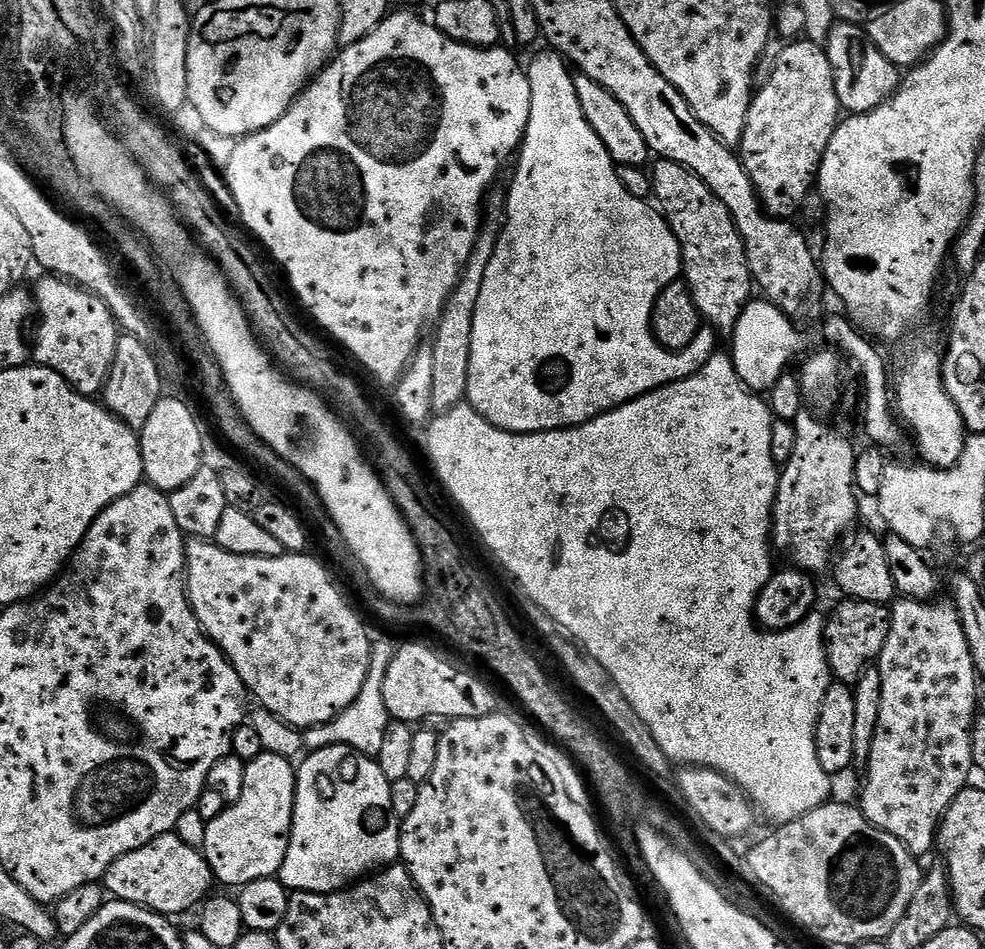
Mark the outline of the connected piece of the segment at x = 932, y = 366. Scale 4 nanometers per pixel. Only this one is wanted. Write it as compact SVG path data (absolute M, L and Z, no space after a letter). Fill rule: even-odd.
M920 348L912 356L912 361L894 380L894 408L899 419L912 427L912 436L916 439L916 448L925 465L936 469L955 466L962 454L966 439L966 429L958 406L950 398L944 385L942 356L932 348Z

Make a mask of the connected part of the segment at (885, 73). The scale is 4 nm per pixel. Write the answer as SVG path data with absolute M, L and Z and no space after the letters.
M837 22L832 27L826 51L834 70L834 86L838 90L840 106L845 113L859 114L874 110L886 103L900 87L901 69L884 57L882 50L874 46L867 31L859 24Z

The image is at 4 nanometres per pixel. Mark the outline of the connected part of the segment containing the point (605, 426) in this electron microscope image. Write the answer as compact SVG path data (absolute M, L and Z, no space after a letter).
M717 354L710 358L710 362L706 362L706 366L702 366L702 370L690 374L690 378L682 378L678 382L648 392L637 400L631 400L606 414L595 416L590 422L580 424L576 428L559 428L553 432L507 432L501 428L495 428L486 418L478 415L472 409L471 404L465 402L459 404L457 408L451 408L448 412L439 413L427 425L426 431L428 431L428 456L432 459L433 466L436 467L437 478L444 483L445 490L456 499L457 506L468 515L469 522L476 527L476 532L484 539L485 546L500 559L501 566L520 583L521 590L525 592L523 595L527 599L533 600L546 615L552 617L553 621L575 643L579 644L589 656L593 656L608 671L610 678L614 678L618 690L622 690L622 694L626 694L626 702L630 702L630 706L634 706L638 718L642 718L642 722L646 722L646 726L650 726L650 734L654 734L654 742L658 742L658 746L662 746L662 750L667 754L668 759L680 766L713 768L714 771L720 772L723 776L730 777L761 813L764 811L770 819L776 820L772 822L781 825L806 814L810 810L814 810L819 804L825 803L831 797L828 795L832 792L834 780L826 770L822 770L822 765L816 757L816 723L822 706L822 698L826 698L826 690L830 683L828 655L824 649L824 624L822 620L819 620L819 615L816 614L807 616L805 620L798 622L798 626L790 626L781 632L767 631L756 622L756 599L774 571L774 565L772 565L774 548L770 543L772 538L772 507L776 505L776 491L780 485L781 469L774 462L774 454L770 454L770 430L772 429L773 419L769 401L763 395L752 392L743 384L737 370L735 370L731 355Z

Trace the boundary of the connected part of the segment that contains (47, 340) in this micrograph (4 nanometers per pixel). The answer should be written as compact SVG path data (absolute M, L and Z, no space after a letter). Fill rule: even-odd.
M51 274L34 287L34 308L40 312L40 333L30 356L39 367L54 370L78 394L99 397L114 362L118 321L106 302L71 280Z

